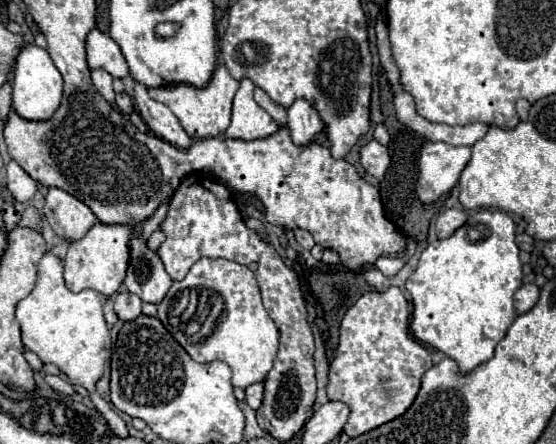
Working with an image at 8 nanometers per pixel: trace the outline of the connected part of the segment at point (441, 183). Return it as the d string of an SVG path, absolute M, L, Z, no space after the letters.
M427 142L419 158L419 180L417 196L421 202L431 204L441 194L449 192L457 182L459 174L471 158L471 148L455 148L445 142Z

